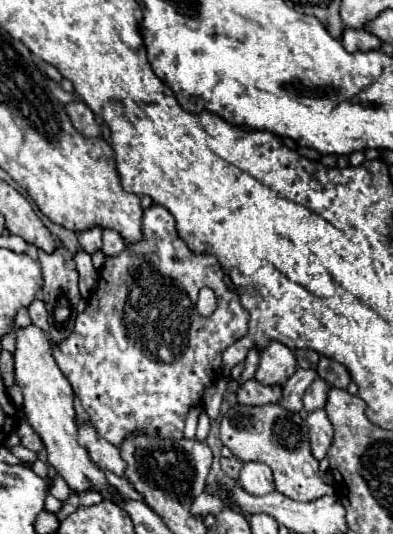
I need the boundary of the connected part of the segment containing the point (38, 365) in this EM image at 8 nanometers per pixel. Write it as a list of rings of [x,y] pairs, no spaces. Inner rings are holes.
[[[28,325],[24,329],[16,329],[16,385],[22,387],[24,395],[24,413],[32,429],[44,441],[48,451],[48,463],[66,479],[70,489],[80,495],[86,491],[98,491],[102,497],[116,497],[116,489],[104,477],[104,471],[94,465],[88,451],[78,443],[78,421],[74,411],[74,391],[56,365],[48,337],[42,329]]]

